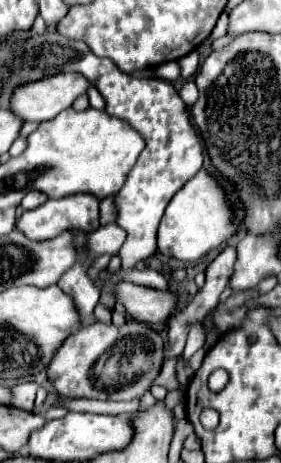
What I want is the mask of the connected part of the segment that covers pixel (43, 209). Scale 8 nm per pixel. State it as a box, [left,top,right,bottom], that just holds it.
[16,194,100,240]

